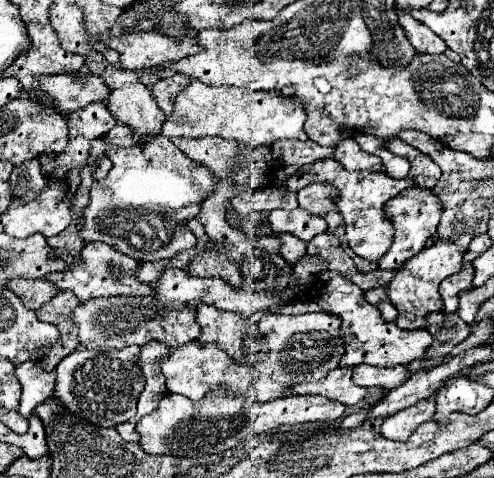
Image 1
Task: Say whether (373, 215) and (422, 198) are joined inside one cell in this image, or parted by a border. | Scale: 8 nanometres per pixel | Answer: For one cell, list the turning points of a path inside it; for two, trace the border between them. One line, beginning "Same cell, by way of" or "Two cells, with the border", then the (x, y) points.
Two cells, with the border (386, 253), (390, 248), (394, 234), (394, 230), (389, 226), (387, 220), (386, 204), (406, 189), (417, 186)

